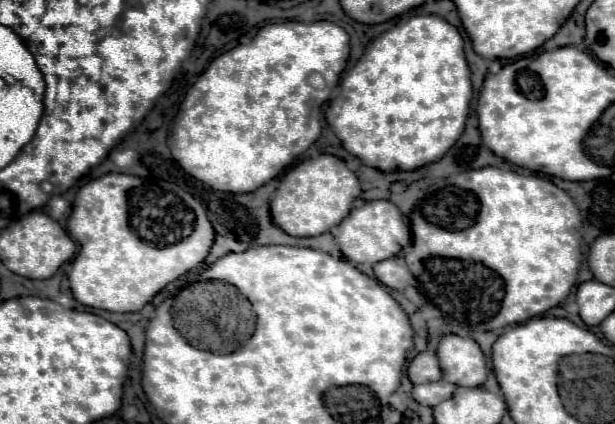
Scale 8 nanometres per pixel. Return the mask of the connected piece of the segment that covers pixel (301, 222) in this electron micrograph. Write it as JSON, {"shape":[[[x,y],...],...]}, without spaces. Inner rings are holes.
{"shape":[[[322,154],[318,158],[304,160],[292,166],[270,202],[272,220],[290,236],[318,236],[342,222],[352,208],[352,202],[360,196],[360,182],[344,160]]]}

